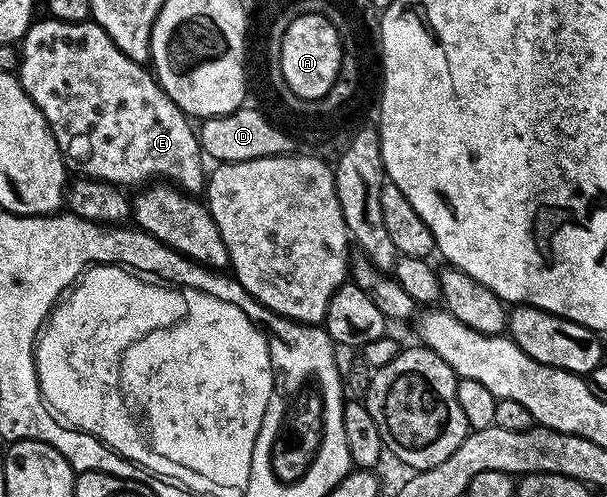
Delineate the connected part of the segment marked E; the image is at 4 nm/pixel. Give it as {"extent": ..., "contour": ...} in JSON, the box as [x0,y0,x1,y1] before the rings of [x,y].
{"extent":[18,16,206,196],"contour":[[[44,16],[41,22],[39,19],[29,26],[18,43],[18,51],[18,77],[22,88],[46,116],[65,163],[72,165],[73,162],[84,169],[81,171],[87,177],[121,188],[140,188],[153,180],[163,180],[193,196],[205,189],[206,158],[189,115],[170,100],[153,71],[145,63],[130,60],[96,22],[67,22]]]}

